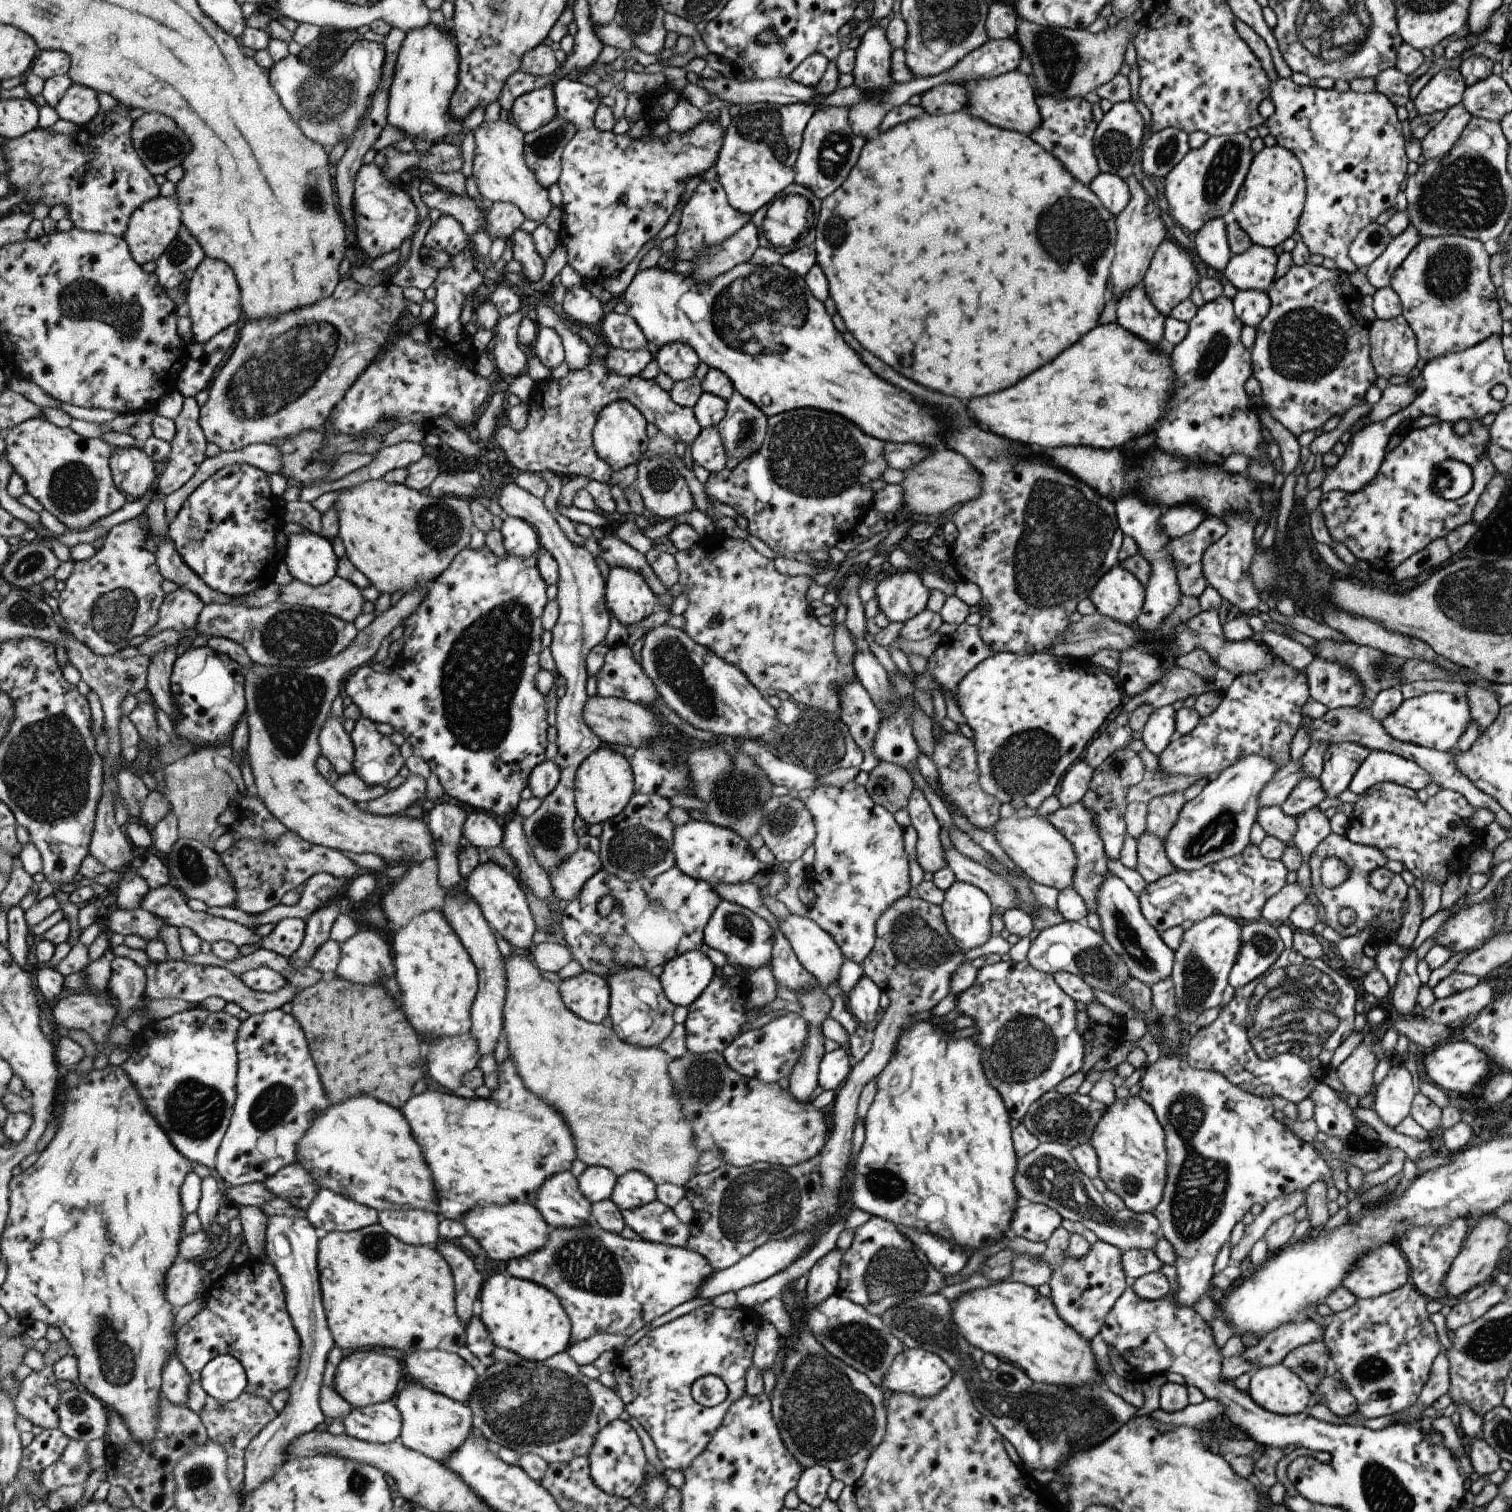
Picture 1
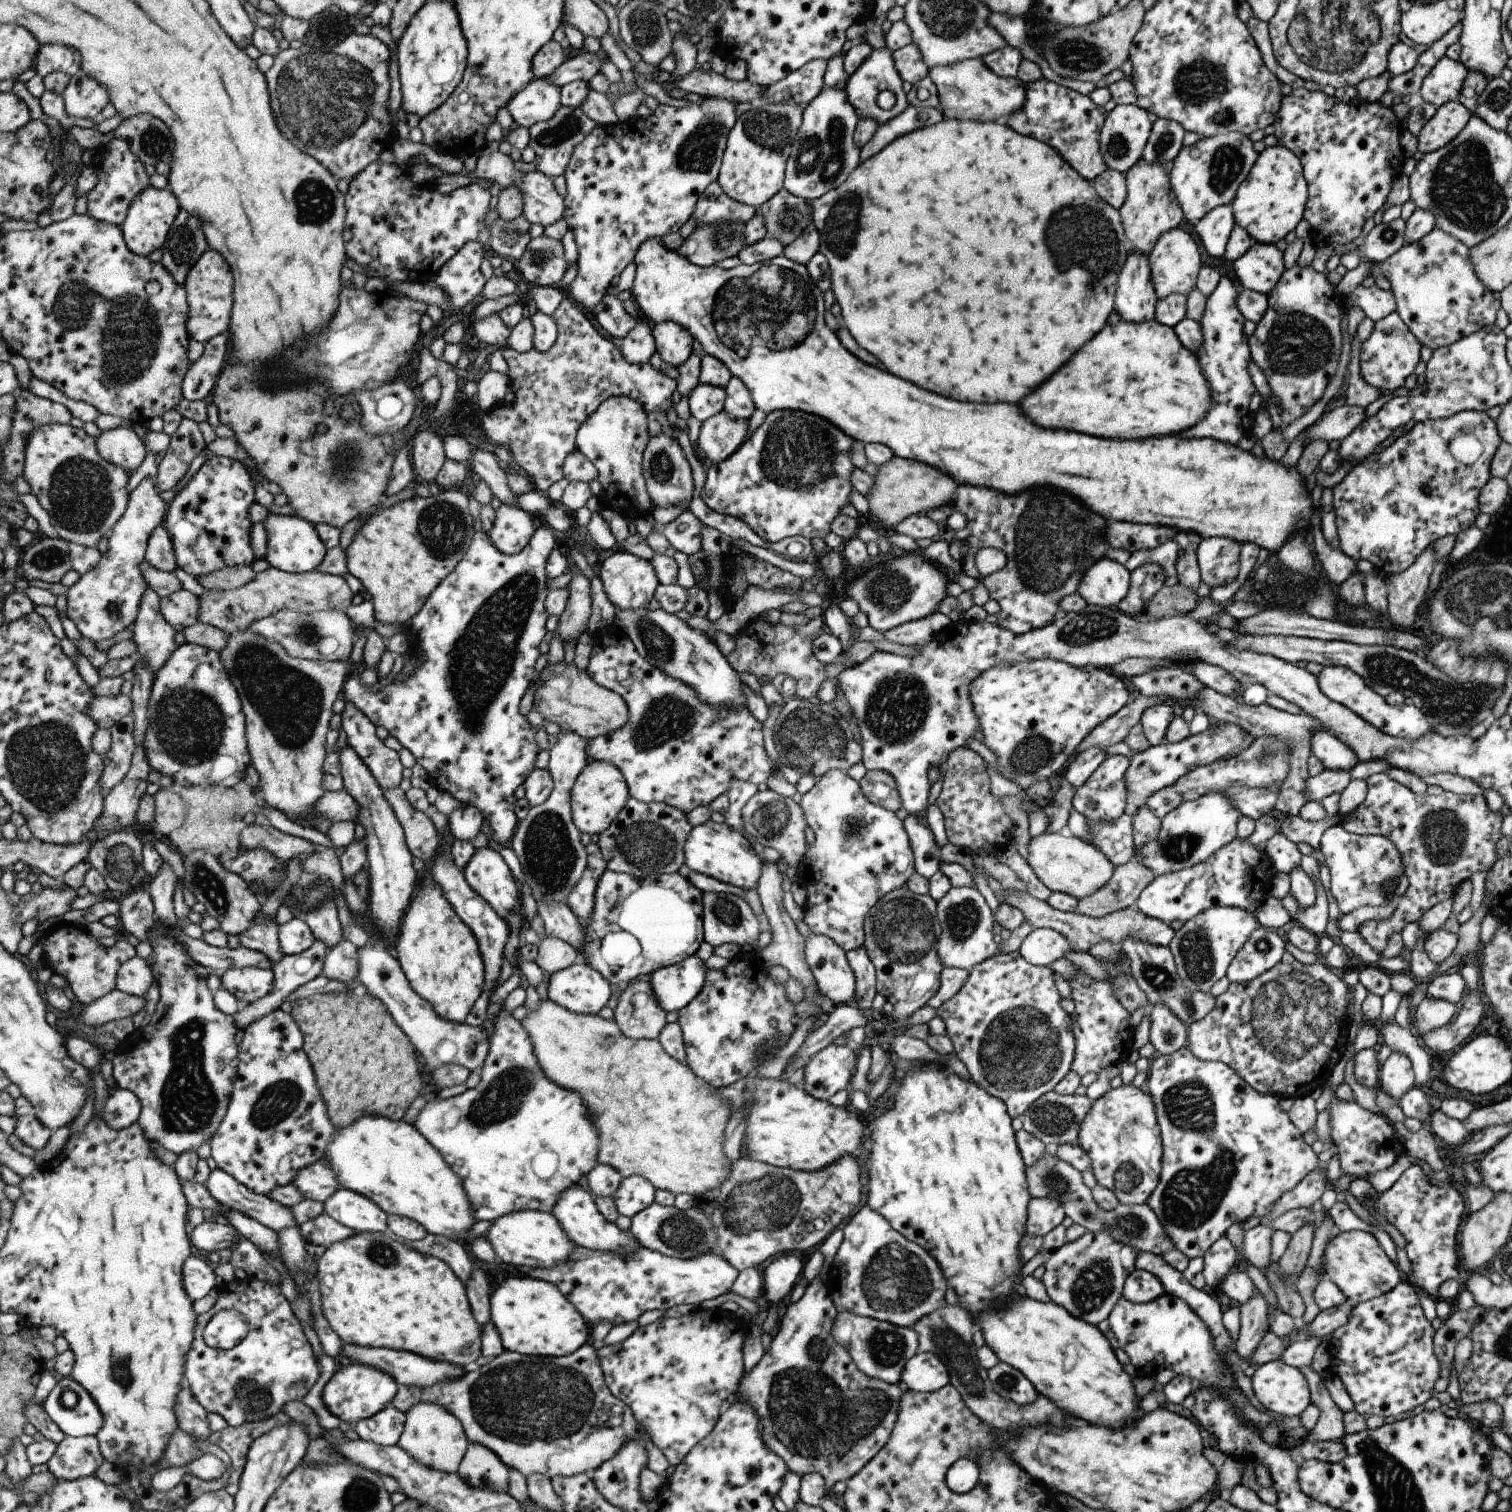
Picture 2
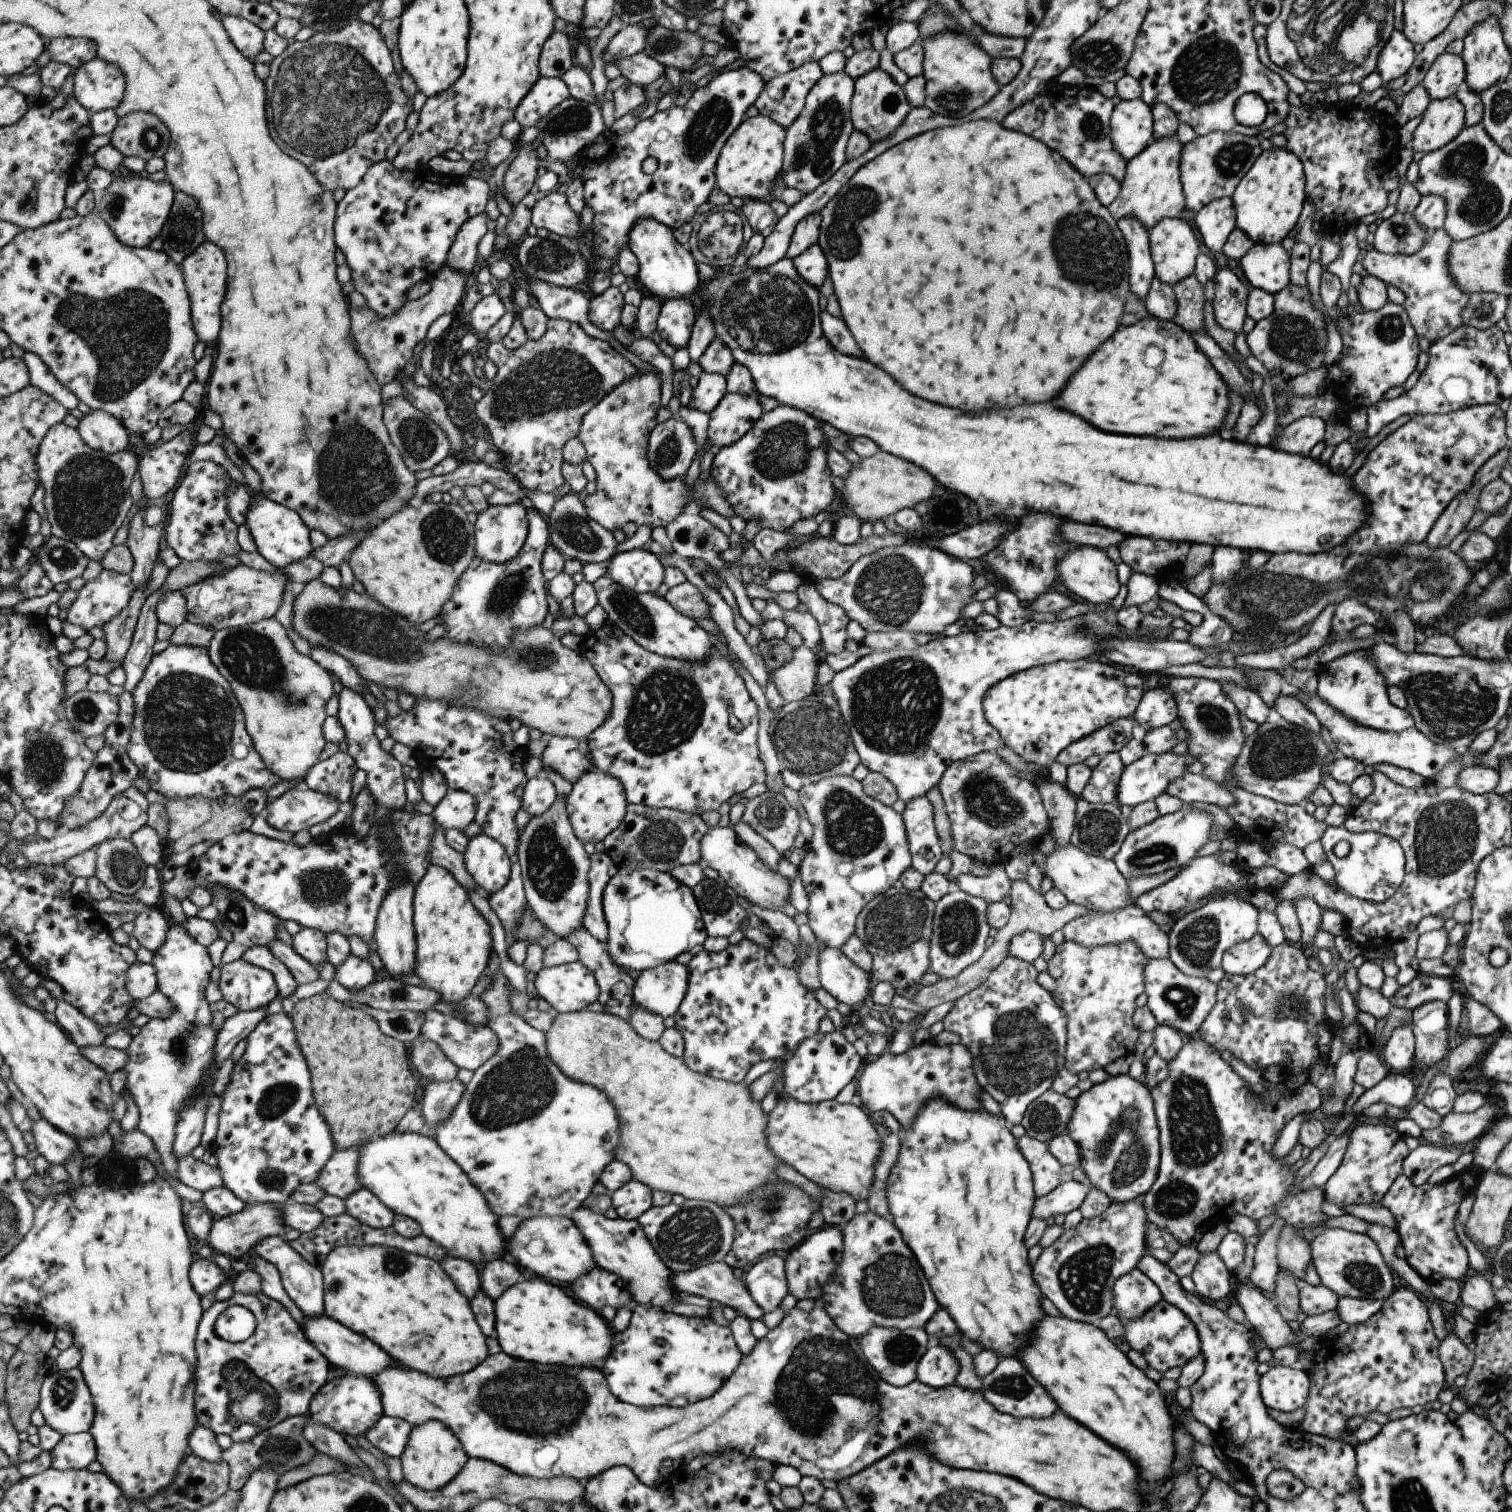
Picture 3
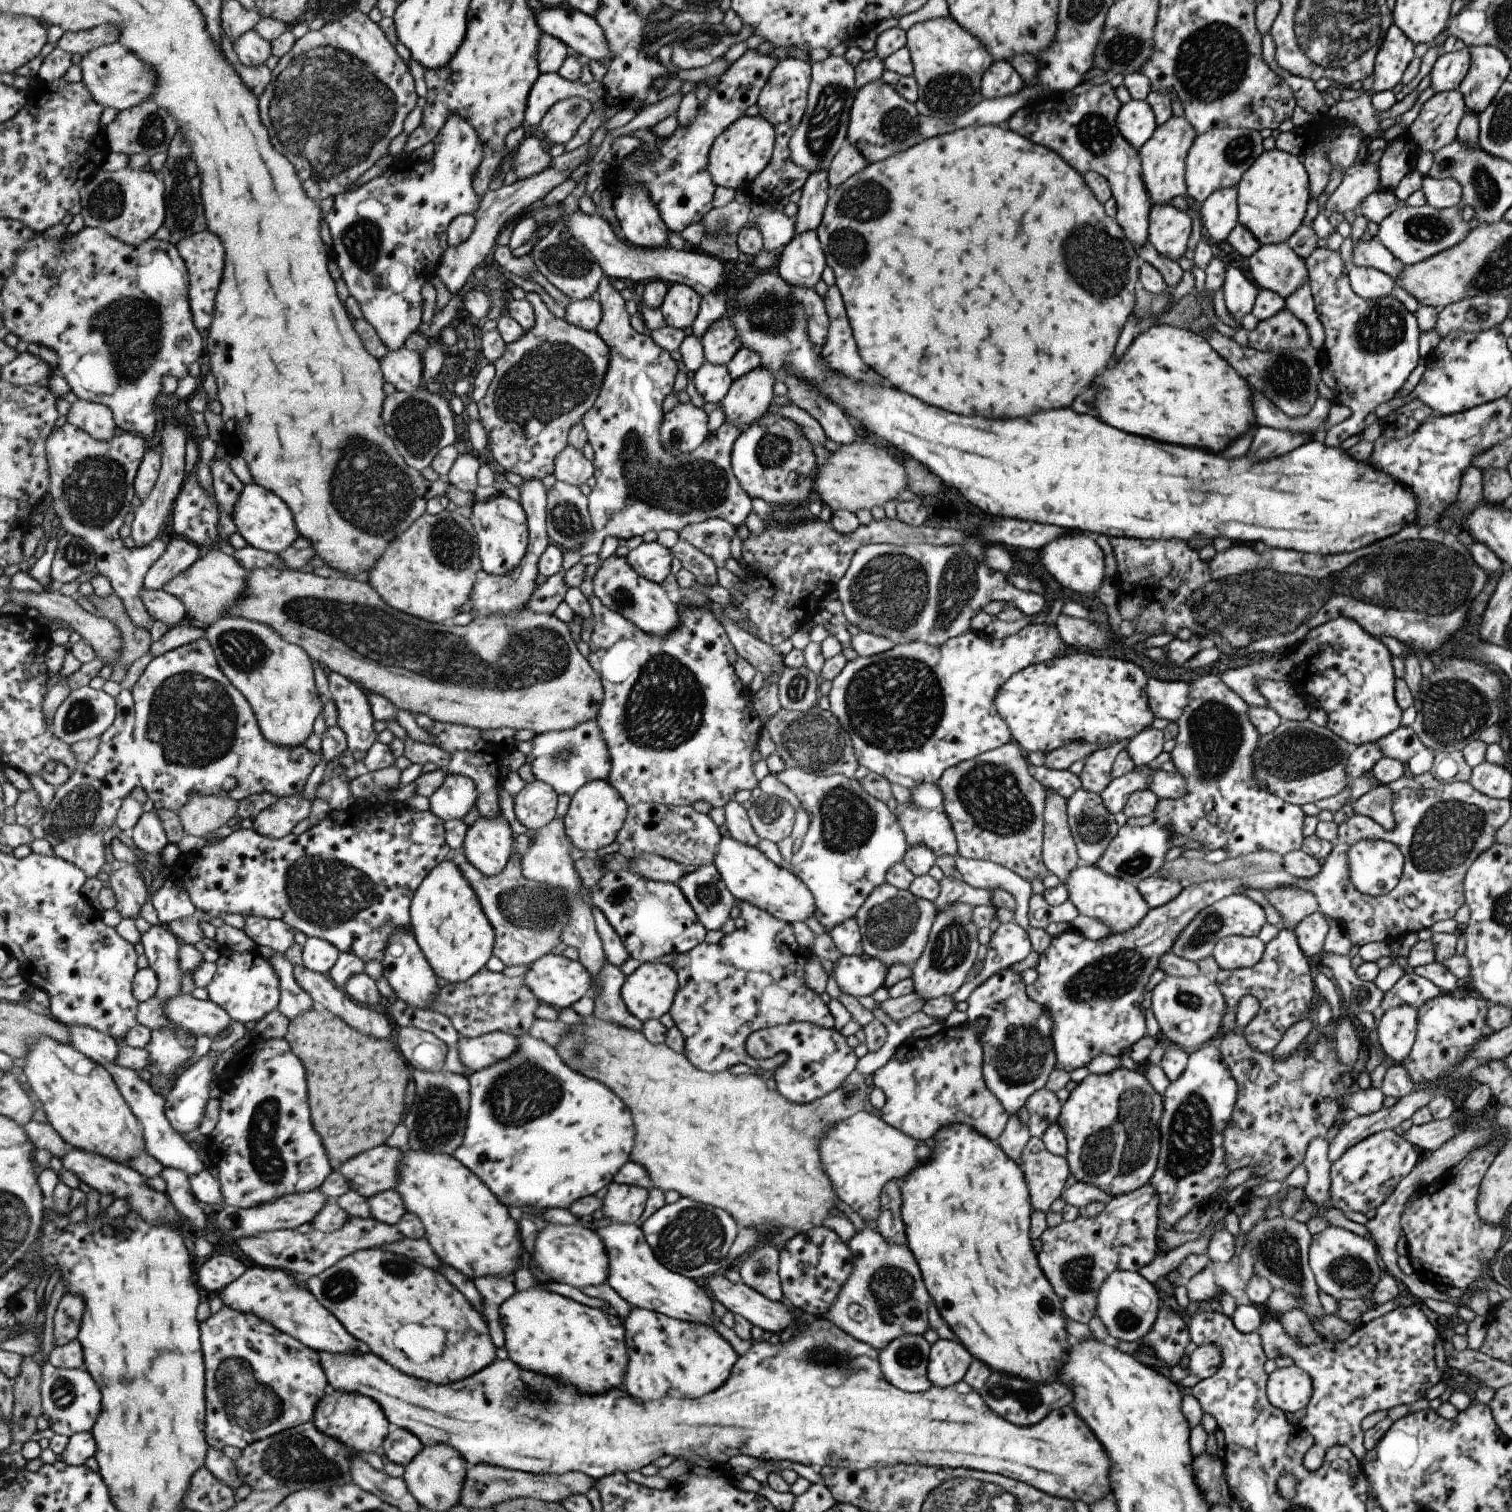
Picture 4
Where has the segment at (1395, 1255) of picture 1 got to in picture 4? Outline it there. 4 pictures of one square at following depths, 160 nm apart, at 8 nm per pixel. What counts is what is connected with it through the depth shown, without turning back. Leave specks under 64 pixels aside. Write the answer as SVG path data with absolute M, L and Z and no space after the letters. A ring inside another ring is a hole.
M1327 1225L1321 1232L1311 1235L1308 1265L1318 1289L1336 1301L1362 1297L1371 1292L1384 1273L1372 1240L1365 1240L1335 1225Z

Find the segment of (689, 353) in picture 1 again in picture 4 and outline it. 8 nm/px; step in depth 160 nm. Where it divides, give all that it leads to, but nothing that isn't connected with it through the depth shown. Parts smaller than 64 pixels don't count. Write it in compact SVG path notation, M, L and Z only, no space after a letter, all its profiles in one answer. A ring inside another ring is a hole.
M668 284L667 292L658 306L666 325L683 330L697 316L701 297L684 284Z

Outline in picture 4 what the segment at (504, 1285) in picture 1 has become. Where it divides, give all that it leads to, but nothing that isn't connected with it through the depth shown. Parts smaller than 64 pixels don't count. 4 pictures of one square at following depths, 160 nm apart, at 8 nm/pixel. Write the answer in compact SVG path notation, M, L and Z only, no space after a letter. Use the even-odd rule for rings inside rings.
M537 1288L517 1291L501 1305L500 1313L506 1330L505 1348L509 1352L509 1358L524 1369L579 1388L581 1393L601 1394L623 1386L629 1352L627 1344L623 1344L626 1332L623 1332L616 1314L607 1314L607 1310L603 1308L591 1308L561 1294Z

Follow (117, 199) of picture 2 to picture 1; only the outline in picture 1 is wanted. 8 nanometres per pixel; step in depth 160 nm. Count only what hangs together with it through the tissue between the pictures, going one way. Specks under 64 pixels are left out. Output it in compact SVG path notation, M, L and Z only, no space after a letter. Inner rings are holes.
M122 103L117 104L110 112L101 110L91 123L77 126L73 136L50 134L47 128L38 127L19 139L4 139L2 147L12 166L10 181L14 190L33 205L39 198L42 198L49 208L53 208L55 204L65 204L69 209L67 216L77 228L125 236L132 214L141 208L143 203L158 197L161 192L154 174L143 164L133 142L132 126L135 120L129 118L130 110Z

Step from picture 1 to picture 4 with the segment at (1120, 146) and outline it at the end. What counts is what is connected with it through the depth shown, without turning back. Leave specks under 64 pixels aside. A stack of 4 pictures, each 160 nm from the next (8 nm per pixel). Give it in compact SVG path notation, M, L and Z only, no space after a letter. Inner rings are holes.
M1131 99L1120 106L1116 114L1116 125L1119 134L1138 150L1153 134L1156 122L1152 108L1145 100Z

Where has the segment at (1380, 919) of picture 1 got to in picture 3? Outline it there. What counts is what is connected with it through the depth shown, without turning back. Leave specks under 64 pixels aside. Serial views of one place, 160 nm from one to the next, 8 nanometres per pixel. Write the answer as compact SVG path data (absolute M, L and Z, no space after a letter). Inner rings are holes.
M1327 827L1318 842L1335 872L1335 888L1339 888L1341 894L1345 892L1359 900L1383 903L1397 892L1403 881L1404 855L1401 846L1389 836L1372 831L1351 833L1342 827ZM1341 840L1349 844L1349 852L1343 858L1337 858L1332 849Z

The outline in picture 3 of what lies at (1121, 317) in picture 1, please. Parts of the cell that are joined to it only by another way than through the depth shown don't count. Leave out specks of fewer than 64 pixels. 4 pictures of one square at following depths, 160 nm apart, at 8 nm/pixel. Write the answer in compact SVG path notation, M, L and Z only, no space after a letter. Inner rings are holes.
M1119 218L1116 222L1128 253L1129 293L1135 294L1144 302L1155 275L1148 250L1148 230L1145 230L1135 218Z

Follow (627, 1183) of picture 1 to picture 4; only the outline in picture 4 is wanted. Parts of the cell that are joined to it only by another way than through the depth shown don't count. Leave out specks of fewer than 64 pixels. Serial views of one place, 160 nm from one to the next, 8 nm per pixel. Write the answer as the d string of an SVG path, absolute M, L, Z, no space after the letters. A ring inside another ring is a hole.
M611 1182L602 1202L604 1218L611 1223L639 1225L647 1190L633 1185Z

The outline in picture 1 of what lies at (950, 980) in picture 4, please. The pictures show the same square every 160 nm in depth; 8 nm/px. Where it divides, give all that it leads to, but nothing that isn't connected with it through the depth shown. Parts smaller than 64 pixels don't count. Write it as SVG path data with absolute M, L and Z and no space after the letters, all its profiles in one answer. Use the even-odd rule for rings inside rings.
M956 880L945 890L943 900L939 905L942 910L941 916L944 927L958 949L966 952L987 942L990 934L989 915L992 904L980 888L965 881Z

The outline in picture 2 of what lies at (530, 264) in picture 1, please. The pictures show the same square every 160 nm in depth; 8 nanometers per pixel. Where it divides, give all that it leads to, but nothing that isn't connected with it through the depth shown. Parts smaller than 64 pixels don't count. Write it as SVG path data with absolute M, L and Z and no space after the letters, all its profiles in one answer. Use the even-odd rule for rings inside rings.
M524 214L512 221L498 218L488 227L490 230L488 249L503 258L519 260L531 242L529 236L531 223Z

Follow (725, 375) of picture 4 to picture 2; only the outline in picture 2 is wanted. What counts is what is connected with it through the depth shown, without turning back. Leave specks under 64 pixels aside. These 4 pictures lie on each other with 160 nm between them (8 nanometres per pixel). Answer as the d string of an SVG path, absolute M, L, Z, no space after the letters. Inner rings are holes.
M697 383L688 396L687 404L691 416L699 422L707 420L724 405L724 389L710 384Z

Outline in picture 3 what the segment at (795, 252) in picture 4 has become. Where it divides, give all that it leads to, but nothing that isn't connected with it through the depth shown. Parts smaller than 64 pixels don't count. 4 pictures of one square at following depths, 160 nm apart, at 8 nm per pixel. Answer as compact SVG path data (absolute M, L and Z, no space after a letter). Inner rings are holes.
M817 244L805 248L805 250L801 252L801 255L795 256L795 258L791 259L791 262L793 262L795 272L797 272L807 284L811 284L813 288L819 289L823 284L823 280L825 280L829 274L827 262L821 250L817 247Z

